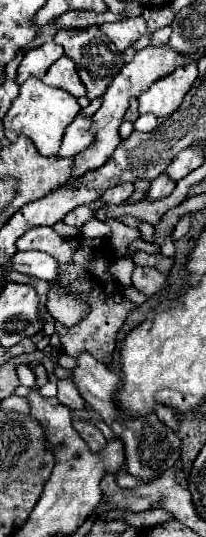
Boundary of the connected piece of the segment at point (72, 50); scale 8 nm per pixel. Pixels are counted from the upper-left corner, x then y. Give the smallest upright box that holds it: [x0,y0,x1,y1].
[55,26,125,100]

